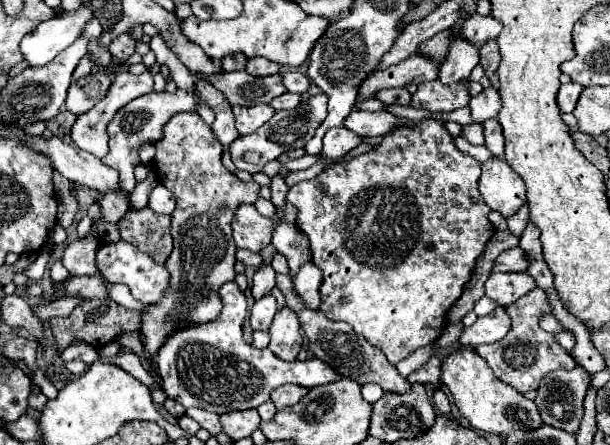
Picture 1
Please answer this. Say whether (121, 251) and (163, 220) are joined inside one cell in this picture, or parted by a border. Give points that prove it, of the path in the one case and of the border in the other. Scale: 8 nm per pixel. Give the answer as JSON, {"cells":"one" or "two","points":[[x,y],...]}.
{"cells":"two","points":[[120,240],[133,243],[139,251],[150,255],[157,263],[165,264]]}

